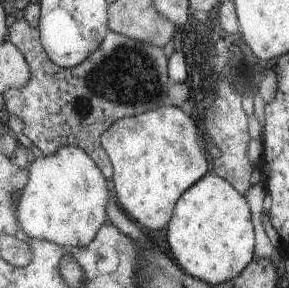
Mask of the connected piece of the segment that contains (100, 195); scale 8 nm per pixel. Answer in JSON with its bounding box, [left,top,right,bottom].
[16,146,107,246]

